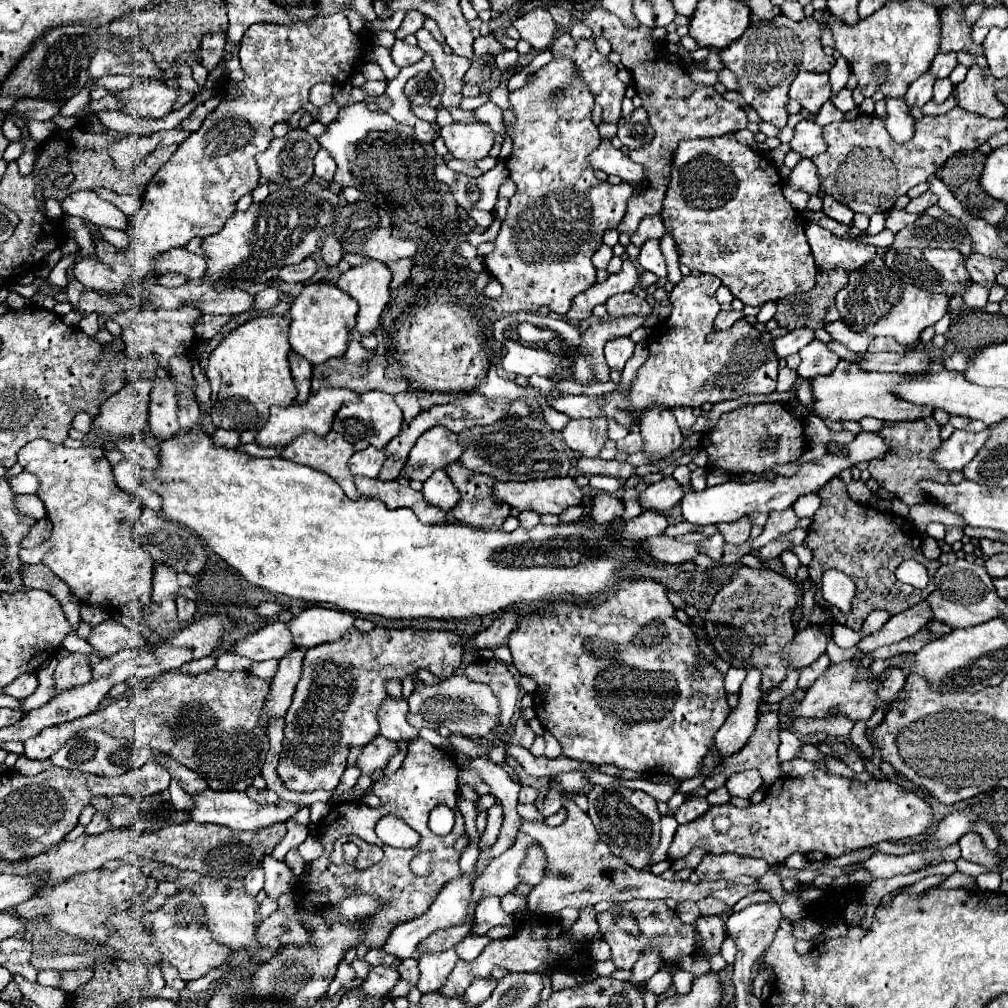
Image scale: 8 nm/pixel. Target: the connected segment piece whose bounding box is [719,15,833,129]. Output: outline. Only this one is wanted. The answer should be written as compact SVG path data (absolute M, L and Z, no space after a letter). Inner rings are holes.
M777 15L765 23L753 21L737 41L733 41L727 49L721 51L719 57L725 67L737 75L741 85L739 91L745 97L747 105L751 105L763 121L783 129L789 119L789 113L785 111L789 100L789 85L797 77L797 73L827 73L833 67L833 57L823 53L819 35L819 23L813 17L793 21L785 15Z

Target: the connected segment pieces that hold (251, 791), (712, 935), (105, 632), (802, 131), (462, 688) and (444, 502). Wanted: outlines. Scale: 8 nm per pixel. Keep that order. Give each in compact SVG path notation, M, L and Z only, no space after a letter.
M249 787L247 789L247 795L251 799L255 799L257 803L277 803L279 797L275 791L269 791L269 789L257 789L257 787Z
M707 915L707 917L699 917L697 919L697 929L705 939L705 949L707 955L713 955L719 951L721 941L725 939L723 935L723 919L721 915Z
M103 621L93 627L89 643L97 649L99 657L91 657L91 661L101 661L103 657L111 657L121 649L139 649L143 641L135 631L129 631L119 621Z
M815 119L797 123L795 137L791 139L791 149L797 151L801 157L815 157L823 153L827 149L823 139L823 127L817 125Z
M453 675L431 687L419 683L419 689L411 693L407 703L409 703L407 721L413 727L417 729L447 727L451 733L469 739L481 739L489 735L497 725L497 715L499 715L497 695L493 695L493 691L489 691L489 687L485 687L483 683L475 683L465 675Z
M435 471L425 483L423 483L423 497L427 503L439 507L441 511L451 511L451 507L459 501L459 491L451 483L445 471Z

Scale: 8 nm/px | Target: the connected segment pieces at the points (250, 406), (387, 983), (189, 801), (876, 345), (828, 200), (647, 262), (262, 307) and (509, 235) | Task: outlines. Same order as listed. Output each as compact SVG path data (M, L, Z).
M263 313L233 329L221 339L209 355L207 379L211 385L211 421L215 427L233 431L257 431L269 419L273 405L289 405L295 399L295 383L291 379L287 355L289 315Z
M383 965L369 967L369 973L371 973L371 979L367 975L367 979L363 983L363 993L367 993L369 999L385 999L387 993L393 989L393 985L399 979L397 969L389 969Z
M173 777L168 788L171 795L171 801L178 810L189 809L194 805L194 801L177 783L179 783L179 781Z
M875 337L867 351L869 351L869 353L881 353L881 351L905 353L905 347L901 347L899 343L895 343L895 339L889 339L889 337Z
M831 195L823 197L823 213L835 221L841 221L847 225L851 225L851 219L853 219L853 211L849 207L845 207L843 203L835 201Z
M649 239L643 247L641 247L641 253L639 253L639 263L645 271L653 271L655 275L659 277L665 277L667 275L667 263L665 263L665 257L661 253L661 243L659 241L653 241Z
M269 285L255 297L255 309L259 311L269 311L279 303L279 289L275 285Z
M555 57L545 67L531 73L521 89L509 93L509 103L517 121L511 131L513 151L505 167L517 185L517 193L509 201L509 211L495 239L495 249L485 257L487 271L503 285L503 295L499 299L489 299L489 305L503 313L537 311L541 305L547 305L553 313L567 315L573 299L595 283L595 265L591 257L603 243L603 231L615 229L625 217L633 187L627 183L609 185L595 177L595 169L587 159L601 143L597 125L591 121L593 95L571 59Z

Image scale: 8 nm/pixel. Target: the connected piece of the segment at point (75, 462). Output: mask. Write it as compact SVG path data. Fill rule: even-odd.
M35 439L19 451L19 463L25 471L37 475L41 479L41 487L37 495L43 499L47 507L47 517L53 525L51 539L55 549L45 555L43 563L63 579L73 595L81 603L89 603L95 607L119 607L119 605L139 605L143 611L151 603L151 582L153 577L153 559L145 547L133 539L133 523L139 517L141 501L119 489L113 481L113 469L105 459L101 447L79 447L69 449L65 445L57 445L45 439Z

